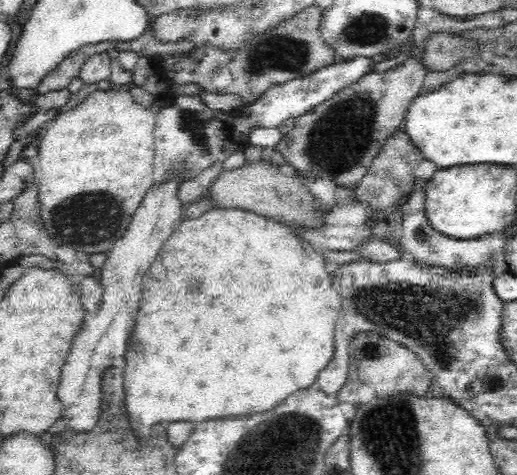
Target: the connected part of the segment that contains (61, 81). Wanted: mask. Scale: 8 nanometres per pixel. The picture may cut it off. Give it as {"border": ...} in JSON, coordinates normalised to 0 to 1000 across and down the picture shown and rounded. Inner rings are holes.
{"border":[[[193,88],[182,95],[164,95],[137,109],[128,124],[120,124],[120,133],[89,166],[81,166],[81,175],[77,175],[77,183],[74,183],[70,196],[85,200],[95,192],[112,192],[114,187],[130,185],[135,171],[155,154],[162,128],[170,128],[170,122],[182,114],[209,107],[209,99],[197,99],[197,93]]]}

